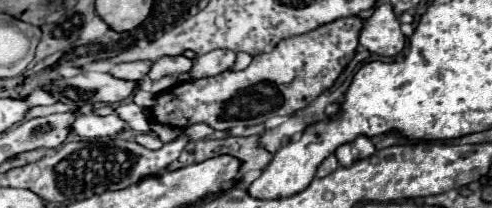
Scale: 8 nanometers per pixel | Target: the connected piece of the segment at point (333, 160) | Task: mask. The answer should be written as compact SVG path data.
M329 155L329 157L319 165L319 169L317 169L317 177L325 177L325 175L333 173L337 167L339 167L337 157L335 157L335 155Z

